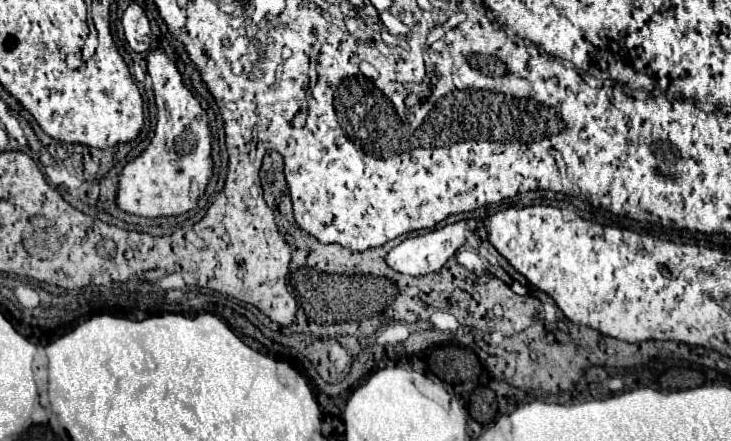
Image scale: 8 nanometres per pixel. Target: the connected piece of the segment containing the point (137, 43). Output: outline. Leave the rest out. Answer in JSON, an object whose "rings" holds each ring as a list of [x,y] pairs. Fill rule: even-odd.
{"rings":[[[132,1],[128,9],[122,15],[122,25],[124,25],[124,35],[128,45],[134,51],[149,51],[150,49],[150,23],[142,7]]]}

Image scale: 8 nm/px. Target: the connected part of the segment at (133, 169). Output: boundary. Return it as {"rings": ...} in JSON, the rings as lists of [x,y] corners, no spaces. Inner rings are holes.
{"rings":[[[162,47],[150,49],[148,75],[152,77],[152,89],[158,107],[156,133],[146,151],[124,167],[118,183],[116,203],[122,211],[142,217],[182,215],[196,207],[208,181],[212,179],[214,163],[208,113],[184,85],[176,63]]]}

